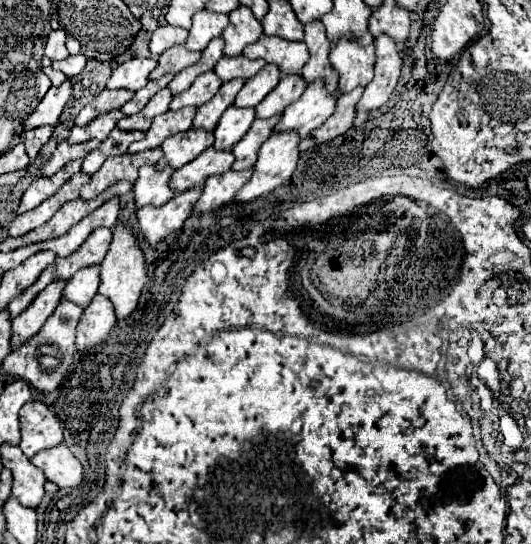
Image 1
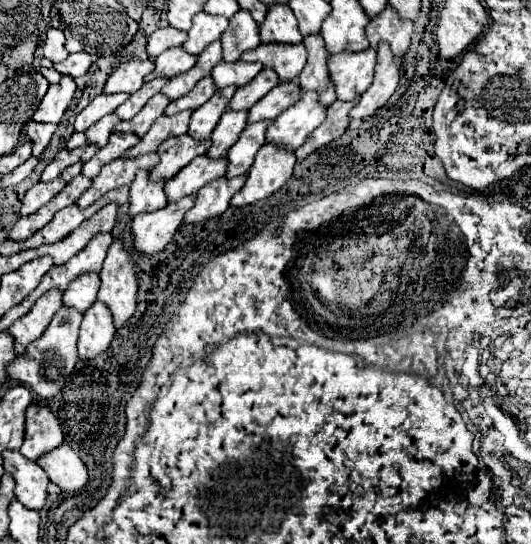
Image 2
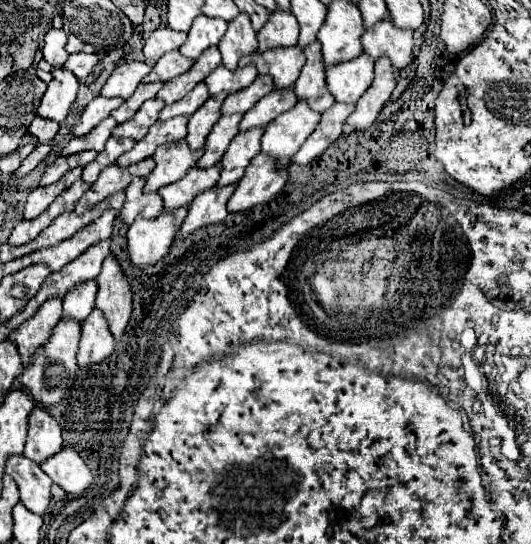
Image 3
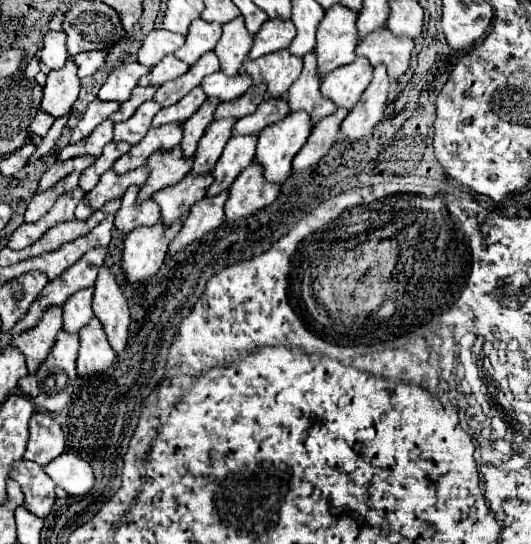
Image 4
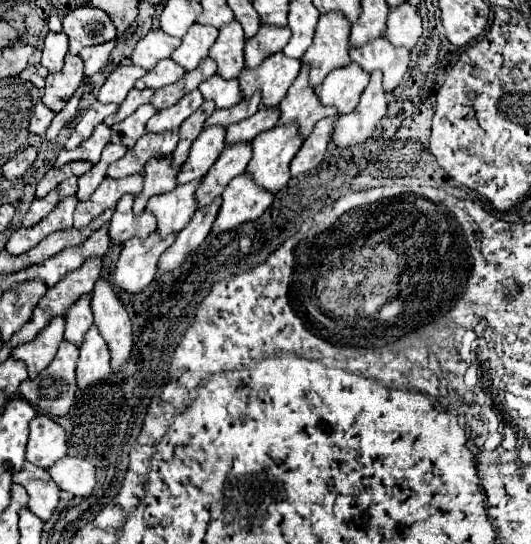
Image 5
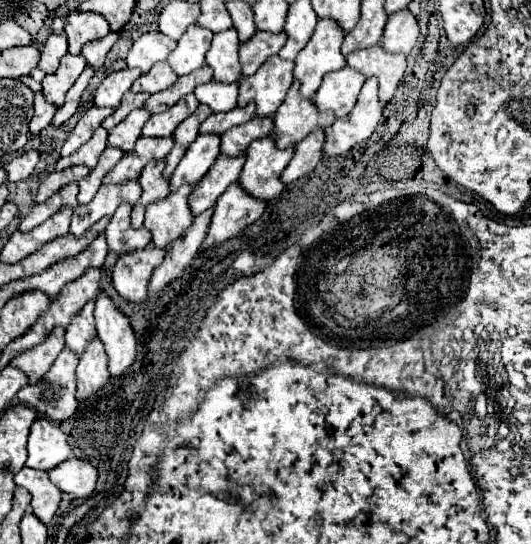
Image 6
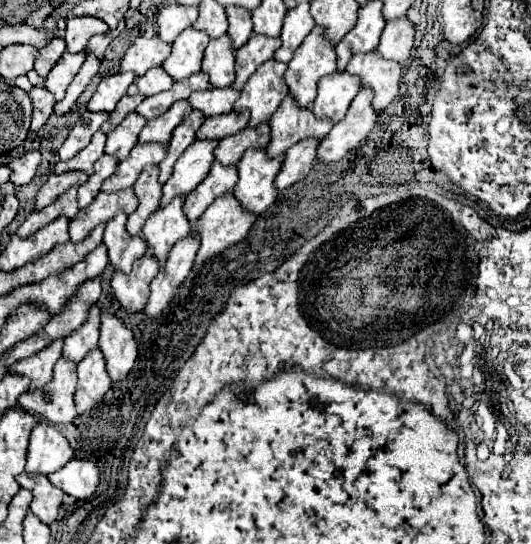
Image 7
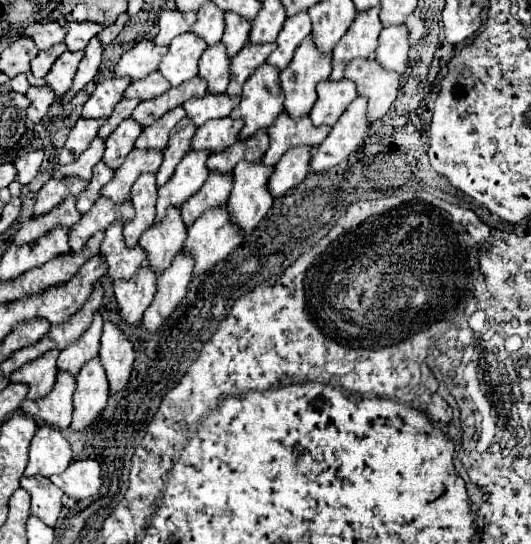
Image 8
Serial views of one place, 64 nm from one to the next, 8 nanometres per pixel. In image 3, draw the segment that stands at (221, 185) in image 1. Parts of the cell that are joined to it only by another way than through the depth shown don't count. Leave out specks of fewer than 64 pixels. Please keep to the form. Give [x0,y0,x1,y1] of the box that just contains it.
[180,186,232,236]

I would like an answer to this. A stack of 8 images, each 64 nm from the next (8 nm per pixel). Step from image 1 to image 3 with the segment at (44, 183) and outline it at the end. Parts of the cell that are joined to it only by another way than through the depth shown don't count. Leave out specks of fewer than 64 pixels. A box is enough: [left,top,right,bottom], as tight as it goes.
[24,168,82,220]

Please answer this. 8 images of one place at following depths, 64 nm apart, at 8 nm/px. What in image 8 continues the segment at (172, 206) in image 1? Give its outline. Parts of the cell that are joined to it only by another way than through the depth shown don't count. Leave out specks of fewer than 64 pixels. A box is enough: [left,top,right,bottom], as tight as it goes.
[114,264,156,328]

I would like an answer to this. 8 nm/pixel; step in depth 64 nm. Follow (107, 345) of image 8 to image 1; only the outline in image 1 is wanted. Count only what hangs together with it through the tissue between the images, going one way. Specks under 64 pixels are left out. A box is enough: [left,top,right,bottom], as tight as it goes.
[98,226,148,320]

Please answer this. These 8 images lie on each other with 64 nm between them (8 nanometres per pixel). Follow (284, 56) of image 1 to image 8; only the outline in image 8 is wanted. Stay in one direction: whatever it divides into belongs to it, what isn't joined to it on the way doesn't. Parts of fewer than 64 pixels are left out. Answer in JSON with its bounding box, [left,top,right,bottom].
[230,64,284,140]

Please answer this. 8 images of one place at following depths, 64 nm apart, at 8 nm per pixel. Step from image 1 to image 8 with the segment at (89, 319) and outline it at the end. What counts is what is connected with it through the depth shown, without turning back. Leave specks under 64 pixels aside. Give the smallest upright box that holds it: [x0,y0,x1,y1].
[70,358,108,432]

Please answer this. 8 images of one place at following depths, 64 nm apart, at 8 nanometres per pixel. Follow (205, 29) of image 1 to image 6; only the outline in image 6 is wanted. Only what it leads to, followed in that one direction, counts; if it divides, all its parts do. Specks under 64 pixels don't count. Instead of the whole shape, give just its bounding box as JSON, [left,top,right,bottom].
[168,26,212,76]

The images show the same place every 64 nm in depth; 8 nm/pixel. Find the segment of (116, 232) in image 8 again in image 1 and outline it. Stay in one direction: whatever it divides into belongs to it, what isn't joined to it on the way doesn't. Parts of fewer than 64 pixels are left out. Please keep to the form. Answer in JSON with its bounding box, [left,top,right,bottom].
[134,166,174,208]

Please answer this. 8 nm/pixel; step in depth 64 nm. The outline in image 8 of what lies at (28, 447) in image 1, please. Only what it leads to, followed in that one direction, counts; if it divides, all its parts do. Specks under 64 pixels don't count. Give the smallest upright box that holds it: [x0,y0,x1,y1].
[24,426,72,476]

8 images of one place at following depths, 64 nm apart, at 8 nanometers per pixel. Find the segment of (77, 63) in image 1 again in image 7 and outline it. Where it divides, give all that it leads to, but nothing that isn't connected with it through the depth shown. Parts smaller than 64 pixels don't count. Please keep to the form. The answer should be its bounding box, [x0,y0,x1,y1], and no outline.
[88,20,124,58]

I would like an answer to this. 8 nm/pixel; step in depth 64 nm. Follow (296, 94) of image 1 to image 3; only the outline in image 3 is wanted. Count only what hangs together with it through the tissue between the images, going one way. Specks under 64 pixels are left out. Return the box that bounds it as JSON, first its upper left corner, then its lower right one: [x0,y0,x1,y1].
[240,88,296,132]

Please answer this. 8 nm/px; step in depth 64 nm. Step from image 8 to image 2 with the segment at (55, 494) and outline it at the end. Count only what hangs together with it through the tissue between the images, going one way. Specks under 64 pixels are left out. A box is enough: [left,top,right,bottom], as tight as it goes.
[4,450,50,510]

